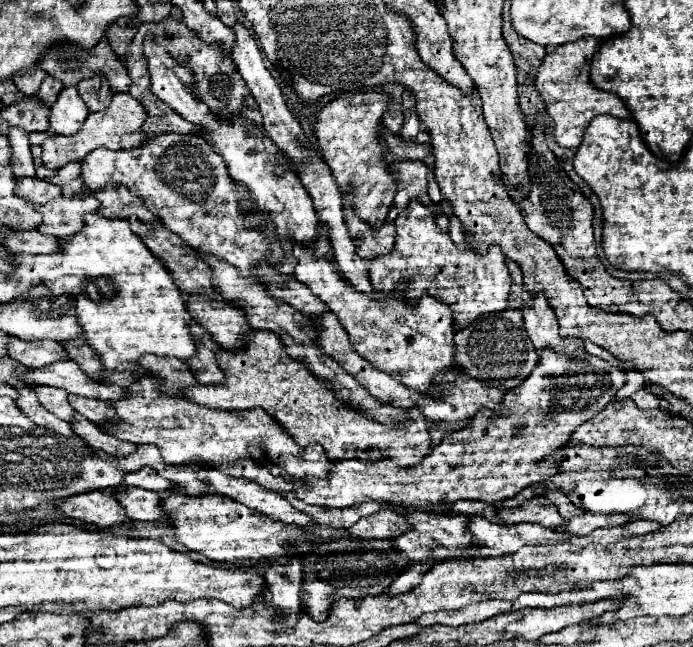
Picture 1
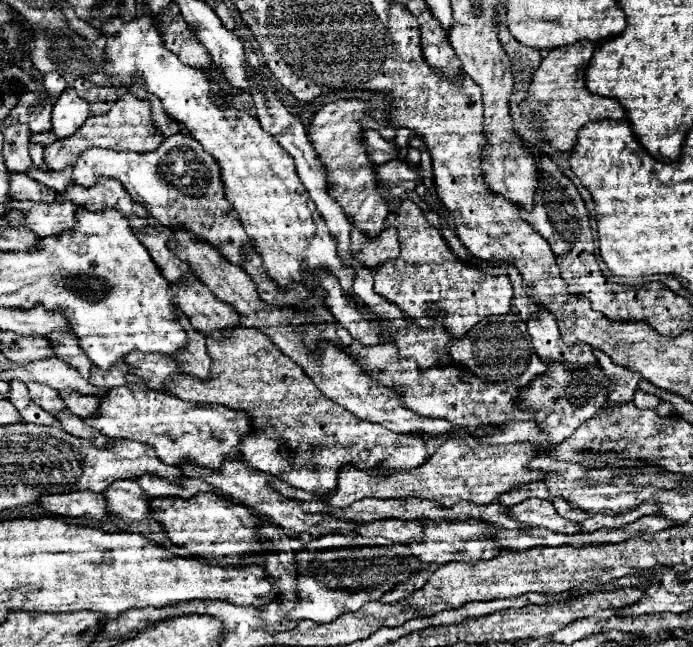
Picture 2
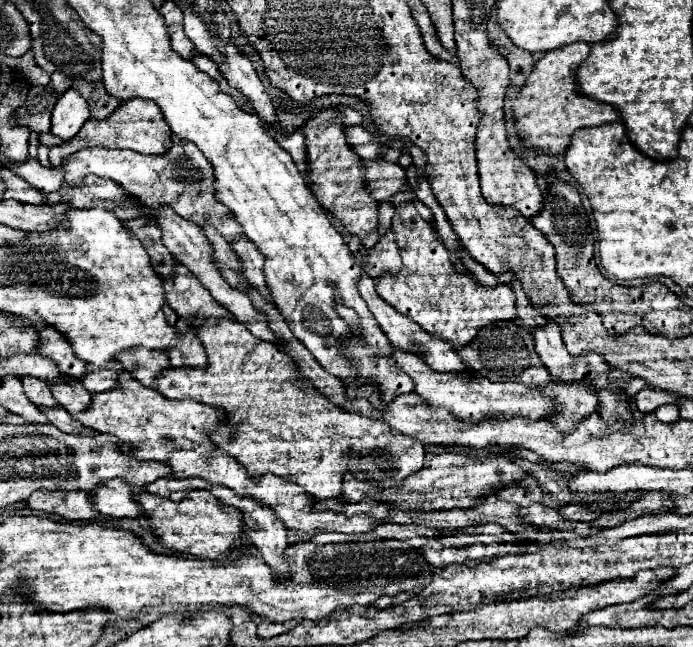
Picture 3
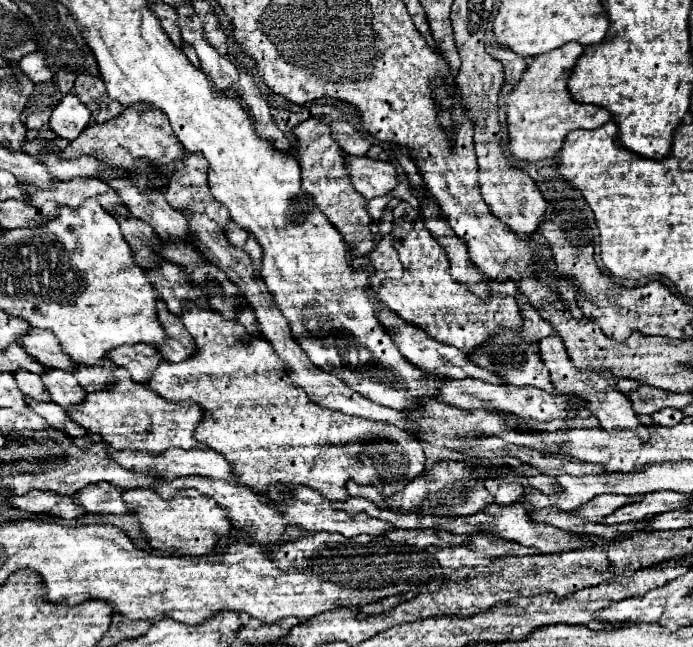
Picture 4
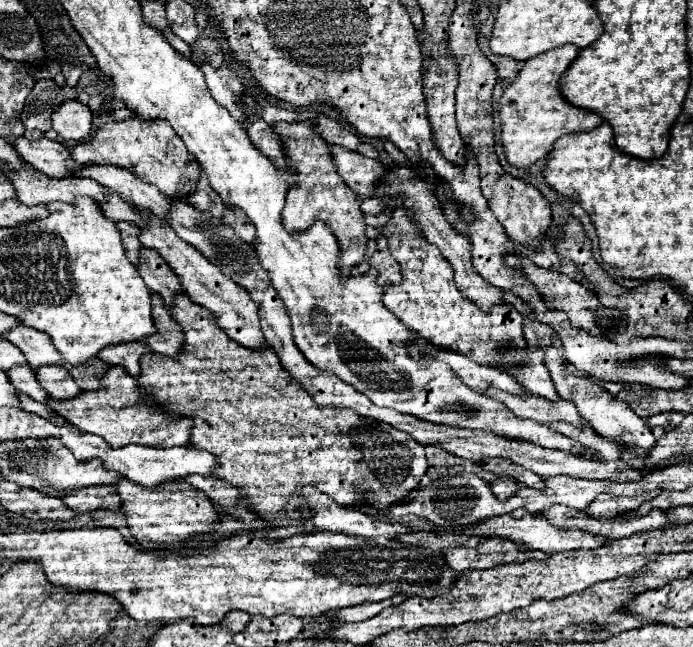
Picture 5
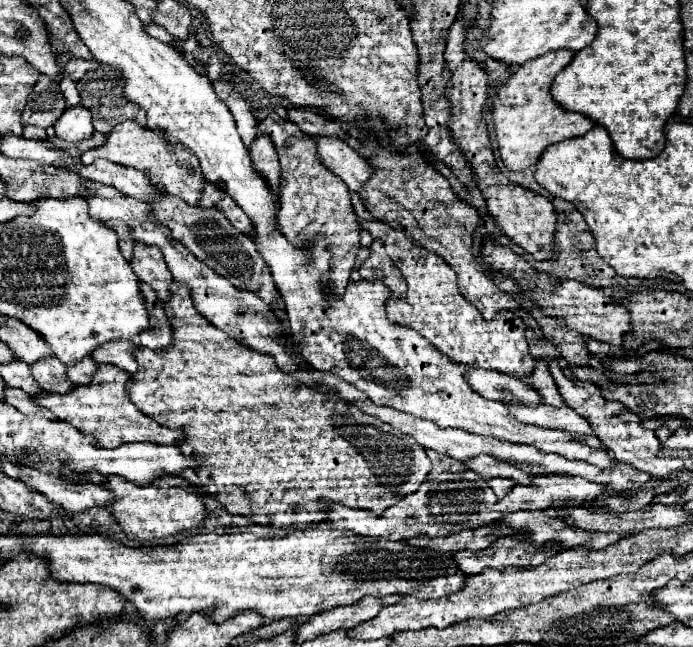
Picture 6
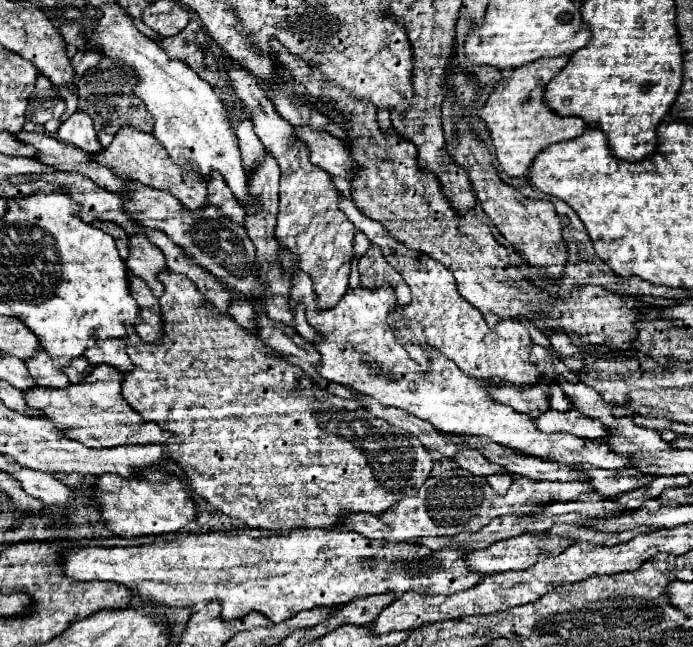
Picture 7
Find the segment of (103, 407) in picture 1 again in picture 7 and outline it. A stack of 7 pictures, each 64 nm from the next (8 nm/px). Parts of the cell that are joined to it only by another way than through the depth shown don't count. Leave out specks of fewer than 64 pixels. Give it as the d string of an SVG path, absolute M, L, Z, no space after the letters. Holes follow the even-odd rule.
M40 350L32 358L28 358L26 360L26 368L28 368L30 376L36 380L38 386L44 386L44 388L66 388L70 384L68 376L62 370L52 366L52 360L50 360L50 356L44 350Z

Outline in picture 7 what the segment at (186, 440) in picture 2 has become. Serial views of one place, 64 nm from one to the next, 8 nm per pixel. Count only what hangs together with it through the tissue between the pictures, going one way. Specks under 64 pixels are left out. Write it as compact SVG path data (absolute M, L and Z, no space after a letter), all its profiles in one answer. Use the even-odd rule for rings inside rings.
M98 364L88 368L88 376L68 388L42 388L32 386L24 390L24 400L32 410L40 410L40 416L48 418L54 428L68 432L74 440L86 444L88 448L116 448L130 444L162 444L168 440L168 432L164 432L158 424L136 422L136 412L132 406L120 396L120 380L122 374L108 364Z

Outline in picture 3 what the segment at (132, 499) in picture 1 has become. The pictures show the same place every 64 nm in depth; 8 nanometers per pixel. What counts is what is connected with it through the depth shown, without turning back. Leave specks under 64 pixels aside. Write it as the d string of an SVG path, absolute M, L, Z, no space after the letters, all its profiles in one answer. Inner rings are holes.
M106 480L98 488L88 492L92 506L112 518L134 518L140 516L140 506L136 502L136 488L128 488L122 480Z

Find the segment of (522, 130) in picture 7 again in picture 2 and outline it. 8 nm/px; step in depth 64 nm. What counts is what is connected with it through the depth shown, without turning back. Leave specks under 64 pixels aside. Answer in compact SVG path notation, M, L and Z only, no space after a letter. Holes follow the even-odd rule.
M578 42L572 46L562 46L550 50L540 66L532 74L532 82L528 88L528 94L524 98L522 114L528 120L542 118L542 132L544 132L544 142L548 142L554 150L558 152L570 152L576 144L576 132L596 120L624 120L626 112L614 98L604 98L604 96L594 96L588 92L584 84L584 70L594 54L594 44L592 42Z

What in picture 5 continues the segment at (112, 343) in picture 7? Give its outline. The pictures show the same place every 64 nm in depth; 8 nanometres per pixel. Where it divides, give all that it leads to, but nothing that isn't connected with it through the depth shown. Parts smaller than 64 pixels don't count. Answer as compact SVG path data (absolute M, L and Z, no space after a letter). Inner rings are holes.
M116 344L116 348L104 348L100 360L108 366L122 366L134 378L140 374L140 356L150 352L144 344Z

